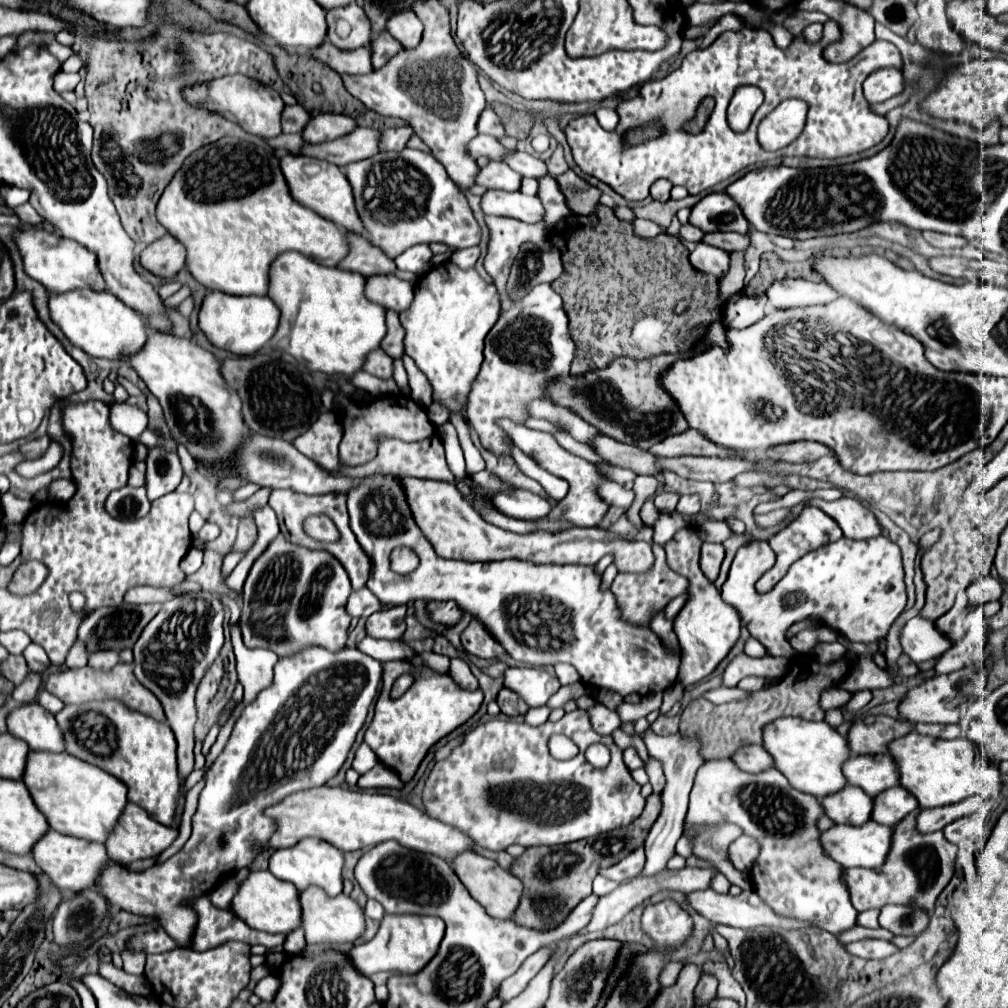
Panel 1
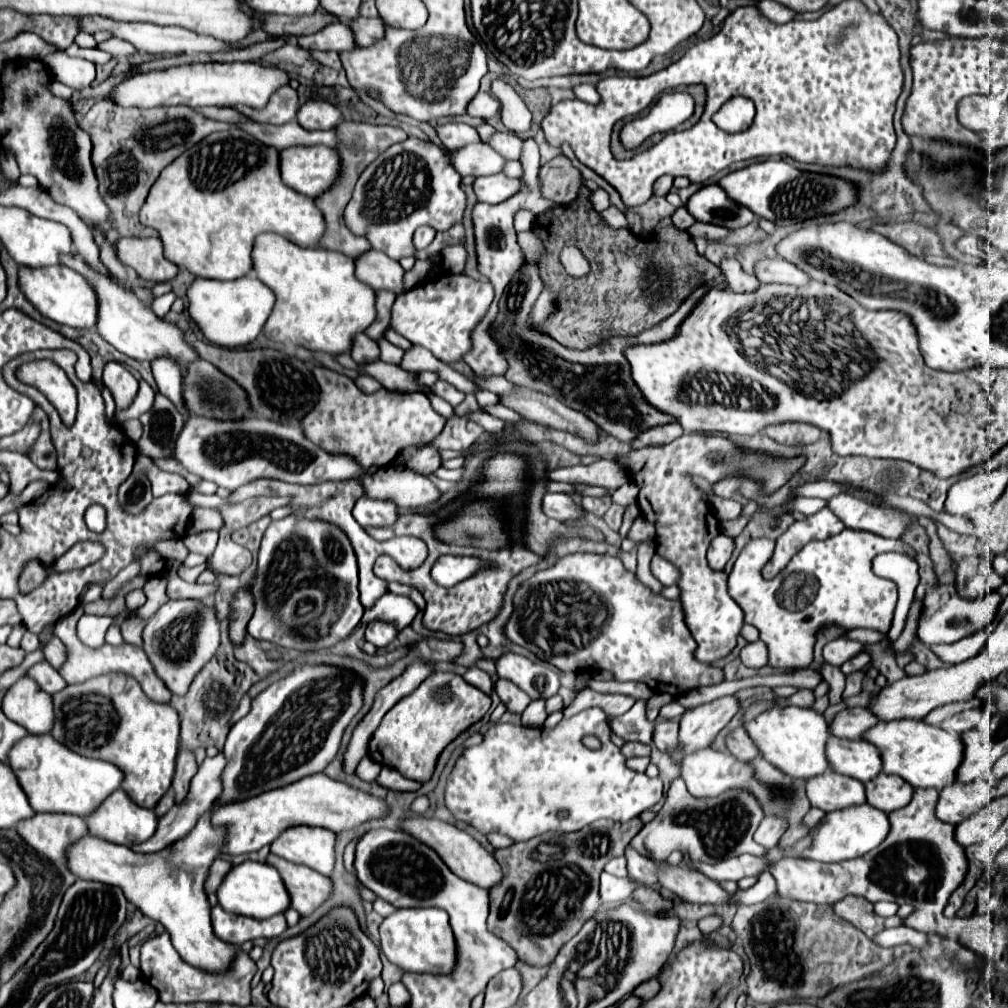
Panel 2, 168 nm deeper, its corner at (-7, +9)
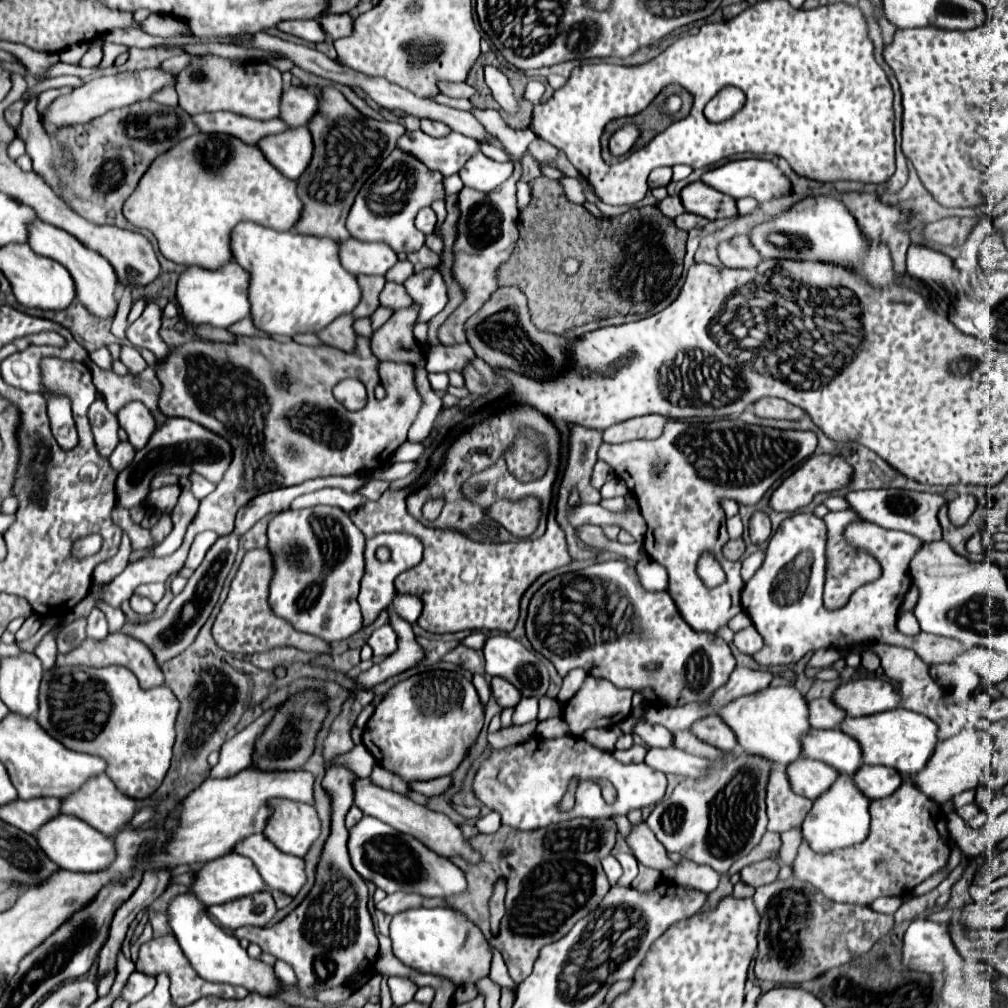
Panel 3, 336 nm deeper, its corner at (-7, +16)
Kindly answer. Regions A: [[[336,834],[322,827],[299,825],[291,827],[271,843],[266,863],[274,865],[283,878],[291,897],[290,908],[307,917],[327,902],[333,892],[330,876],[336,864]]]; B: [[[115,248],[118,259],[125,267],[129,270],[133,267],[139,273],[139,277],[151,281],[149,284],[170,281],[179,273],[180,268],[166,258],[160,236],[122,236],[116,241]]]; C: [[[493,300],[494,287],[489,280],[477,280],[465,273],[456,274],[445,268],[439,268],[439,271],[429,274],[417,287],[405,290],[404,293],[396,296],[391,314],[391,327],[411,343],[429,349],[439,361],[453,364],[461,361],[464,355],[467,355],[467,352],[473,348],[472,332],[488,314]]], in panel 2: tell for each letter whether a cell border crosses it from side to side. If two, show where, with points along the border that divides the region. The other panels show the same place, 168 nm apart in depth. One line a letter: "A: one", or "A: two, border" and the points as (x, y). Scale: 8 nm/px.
A: two, border (270, 854), (276, 854), (296, 864), (304, 864), (329, 877)
B: one
C: one

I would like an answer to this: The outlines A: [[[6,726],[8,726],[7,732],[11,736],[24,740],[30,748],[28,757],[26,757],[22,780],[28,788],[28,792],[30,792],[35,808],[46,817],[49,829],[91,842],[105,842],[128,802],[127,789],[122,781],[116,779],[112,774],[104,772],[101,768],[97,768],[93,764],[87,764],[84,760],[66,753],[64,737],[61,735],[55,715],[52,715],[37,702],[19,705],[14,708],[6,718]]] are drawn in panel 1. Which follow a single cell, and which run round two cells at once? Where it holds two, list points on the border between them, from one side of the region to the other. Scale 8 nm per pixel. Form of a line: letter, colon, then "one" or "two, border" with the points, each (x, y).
A: two, border (30, 750), (47, 751), (64, 751)

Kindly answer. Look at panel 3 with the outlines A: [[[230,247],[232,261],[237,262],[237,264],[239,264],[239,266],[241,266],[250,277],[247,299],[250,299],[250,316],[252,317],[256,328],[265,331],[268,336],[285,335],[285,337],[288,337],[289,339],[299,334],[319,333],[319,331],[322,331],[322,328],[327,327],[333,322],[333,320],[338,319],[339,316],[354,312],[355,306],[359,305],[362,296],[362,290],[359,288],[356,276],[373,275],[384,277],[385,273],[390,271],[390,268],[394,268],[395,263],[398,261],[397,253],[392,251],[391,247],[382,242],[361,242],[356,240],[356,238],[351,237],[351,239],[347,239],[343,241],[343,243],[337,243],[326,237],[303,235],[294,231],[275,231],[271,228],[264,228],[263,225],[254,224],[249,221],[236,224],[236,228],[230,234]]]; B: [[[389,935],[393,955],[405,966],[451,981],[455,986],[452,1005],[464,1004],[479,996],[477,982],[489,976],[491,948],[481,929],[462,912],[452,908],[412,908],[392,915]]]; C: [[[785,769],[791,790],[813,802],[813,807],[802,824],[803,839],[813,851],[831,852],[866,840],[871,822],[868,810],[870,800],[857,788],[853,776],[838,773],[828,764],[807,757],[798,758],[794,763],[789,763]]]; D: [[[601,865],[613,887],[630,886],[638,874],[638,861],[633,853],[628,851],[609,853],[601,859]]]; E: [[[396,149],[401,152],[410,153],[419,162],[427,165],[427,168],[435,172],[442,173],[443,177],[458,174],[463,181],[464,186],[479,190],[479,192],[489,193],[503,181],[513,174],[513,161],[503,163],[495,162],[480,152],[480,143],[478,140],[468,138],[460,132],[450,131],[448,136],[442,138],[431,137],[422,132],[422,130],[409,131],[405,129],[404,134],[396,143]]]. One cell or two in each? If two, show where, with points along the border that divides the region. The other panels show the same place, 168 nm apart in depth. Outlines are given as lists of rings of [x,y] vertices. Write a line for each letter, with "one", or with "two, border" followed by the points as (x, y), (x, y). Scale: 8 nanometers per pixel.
A: two, border (339, 243), (338, 259), (355, 276)
B: one
C: two, border (839, 773), (834, 782), (812, 801)
D: two, border (615, 853), (622, 869), (622, 873), (617, 880), (618, 884)
E: two, border (479, 152), (474, 154), (458, 173)

